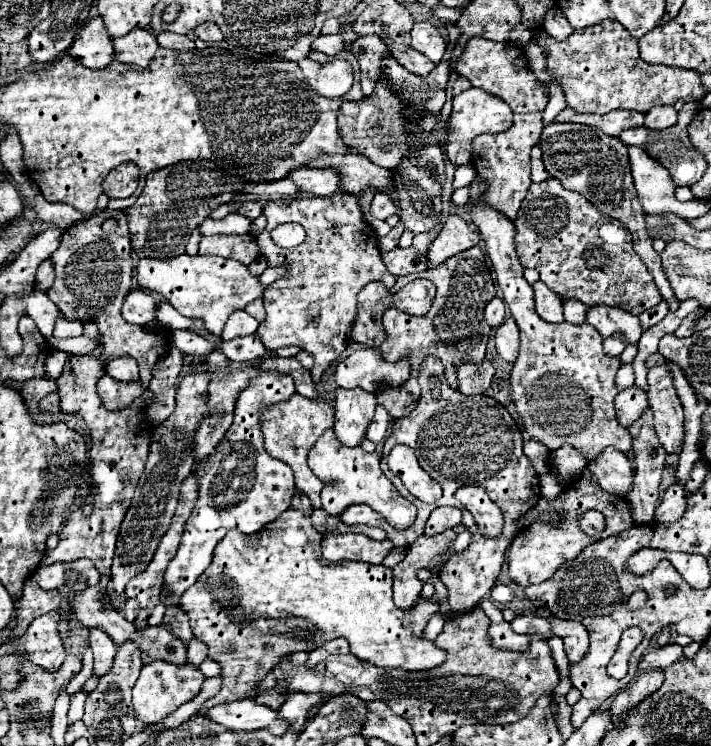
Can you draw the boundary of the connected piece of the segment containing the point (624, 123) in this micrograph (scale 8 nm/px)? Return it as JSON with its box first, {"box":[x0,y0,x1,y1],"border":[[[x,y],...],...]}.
{"box":[556,108,644,136],"border":[[[564,108],[556,116],[556,122],[580,122],[580,124],[596,126],[608,136],[618,136],[626,128],[644,126],[644,114],[632,110],[612,110],[610,114],[598,116],[598,114],[574,114],[572,108]]]}

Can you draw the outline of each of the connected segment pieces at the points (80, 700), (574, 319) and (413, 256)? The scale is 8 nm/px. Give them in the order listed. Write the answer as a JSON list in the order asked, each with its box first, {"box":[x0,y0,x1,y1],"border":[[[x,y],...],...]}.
[{"box":[68,690,88,726],"border":[[[78,690],[78,692],[72,696],[72,700],[70,700],[70,710],[68,710],[68,724],[70,724],[70,726],[82,718],[86,696],[88,696],[88,694],[82,692],[82,690]]]},{"box":[564,298,586,324],"border":[[[564,298],[564,318],[566,318],[566,322],[580,324],[580,322],[586,320],[584,314],[586,314],[586,304],[582,304],[576,298]]]},{"box":[382,248,428,276],"border":[[[394,248],[386,254],[382,254],[382,260],[390,274],[394,276],[406,276],[412,272],[422,272],[428,268],[428,260],[424,254],[420,254],[416,248]]]}]

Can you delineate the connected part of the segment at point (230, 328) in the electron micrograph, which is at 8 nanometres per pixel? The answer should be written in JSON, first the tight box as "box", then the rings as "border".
{"box":[222,310,260,340],"border":[[[234,310],[234,316],[230,316],[228,322],[226,322],[226,328],[222,332],[222,338],[224,340],[230,340],[230,338],[254,334],[256,328],[258,328],[258,324],[260,322],[254,316],[250,316],[246,310]]]}

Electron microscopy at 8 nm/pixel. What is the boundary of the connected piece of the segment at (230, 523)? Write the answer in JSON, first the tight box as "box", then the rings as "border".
{"box":[162,372,296,606],"border":[[[260,372],[260,376],[254,378],[240,394],[234,410],[234,422],[224,434],[222,444],[218,444],[212,456],[206,456],[206,460],[198,464],[196,506],[186,522],[178,552],[164,572],[166,596],[162,602],[166,606],[176,606],[182,592],[186,592],[210,566],[214,546],[230,528],[240,528],[244,534],[252,534],[290,508],[290,500],[296,492],[294,474],[290,466],[274,460],[264,450],[260,416],[266,408],[290,400],[294,392],[294,380],[290,376],[278,372]]]}

